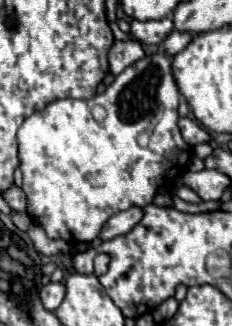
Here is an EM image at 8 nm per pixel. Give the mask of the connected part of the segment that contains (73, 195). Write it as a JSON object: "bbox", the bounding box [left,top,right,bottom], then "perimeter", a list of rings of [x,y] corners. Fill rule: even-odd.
{"bbox":[18,52,190,242],"perimeter":[[[156,52],[128,66],[102,94],[96,94],[90,100],[54,100],[44,110],[26,118],[18,130],[18,144],[24,174],[22,190],[28,196],[30,218],[40,224],[50,238],[90,242],[100,234],[110,216],[128,210],[130,206],[148,206],[156,190],[166,180],[176,178],[178,172],[186,172],[190,162],[190,146],[178,132],[178,98],[180,94],[172,76],[170,58],[164,52]],[[94,106],[102,106],[106,118],[96,120],[92,116]],[[142,132],[150,132],[146,146],[138,144]]]}

